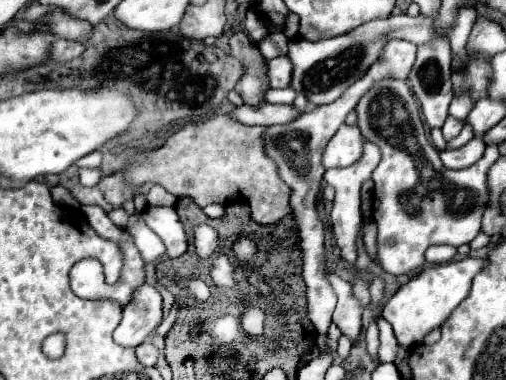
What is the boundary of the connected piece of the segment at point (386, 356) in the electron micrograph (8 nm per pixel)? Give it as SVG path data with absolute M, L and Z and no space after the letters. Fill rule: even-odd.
M377 318L377 326L379 326L379 332L381 332L381 346L379 346L379 362L395 362L395 356L397 356L397 348L399 348L399 342L395 340L395 334L393 334L393 328L383 320L383 318Z

